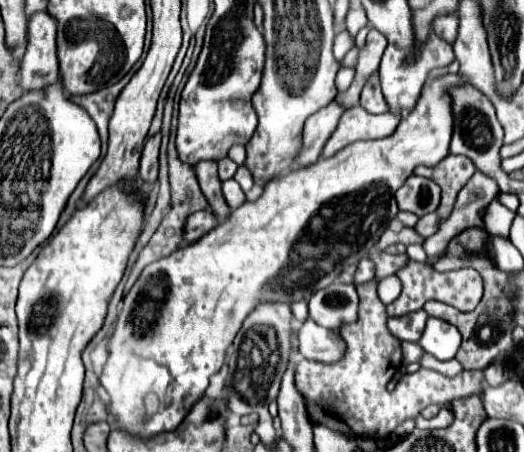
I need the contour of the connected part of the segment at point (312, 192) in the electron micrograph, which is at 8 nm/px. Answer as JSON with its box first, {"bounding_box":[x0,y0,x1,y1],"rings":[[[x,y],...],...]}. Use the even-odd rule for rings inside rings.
{"bounding_box":[100,73,468,435],"rings":[[[450,73],[438,79],[428,79],[424,83],[422,95],[418,97],[418,105],[414,105],[414,111],[410,111],[408,117],[404,117],[398,125],[398,129],[384,139],[376,139],[376,141],[358,141],[352,143],[348,147],[344,147],[342,151],[338,151],[334,157],[330,159],[318,159],[318,163],[312,163],[310,167],[302,167],[302,171],[290,171],[284,175],[278,175],[274,179],[270,179],[262,191],[262,195],[256,201],[244,201],[238,209],[234,209],[230,213],[230,217],[224,223],[218,223],[212,231],[208,231],[204,237],[200,237],[198,241],[184,245],[180,249],[176,249],[174,253],[170,253],[164,259],[158,259],[156,263],[150,263],[142,275],[138,277],[138,281],[134,283],[134,287],[130,289],[130,293],[124,297],[124,309],[118,317],[116,323],[116,331],[110,337],[110,357],[108,363],[102,371],[100,377],[100,385],[108,391],[110,395],[110,413],[116,415],[116,429],[124,429],[124,431],[132,431],[136,435],[156,435],[162,431],[174,431],[184,417],[188,415],[190,407],[204,395],[210,377],[214,373],[220,371],[220,367],[224,365],[226,359],[226,351],[230,347],[230,343],[234,341],[234,335],[240,331],[246,315],[250,315],[250,311],[254,311],[254,307],[258,303],[264,301],[296,301],[300,297],[310,297],[316,289],[328,287],[332,281],[338,279],[338,275],[348,267],[348,265],[358,265],[360,259],[368,257],[368,253],[374,249],[374,245],[378,243],[378,237],[382,235],[382,231],[388,227],[390,219],[396,217],[398,207],[396,207],[396,199],[394,193],[398,191],[398,187],[402,187],[402,183],[412,175],[416,165],[438,165],[450,151],[450,137],[452,137],[452,129],[454,129],[454,117],[450,111],[450,87],[460,87],[466,85],[468,81],[462,79],[460,73]]]}

